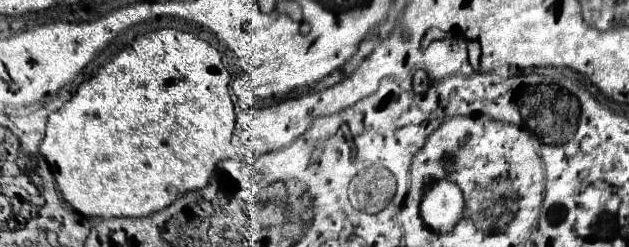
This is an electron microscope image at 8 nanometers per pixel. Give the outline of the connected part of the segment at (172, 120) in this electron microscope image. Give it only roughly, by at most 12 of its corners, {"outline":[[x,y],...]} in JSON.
{"outline":[[145,33],[49,115],[83,217],[143,217],[231,149],[221,53]]}

